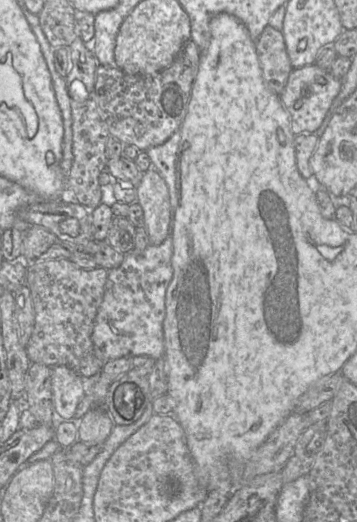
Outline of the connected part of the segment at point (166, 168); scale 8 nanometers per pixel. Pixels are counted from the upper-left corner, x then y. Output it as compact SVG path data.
M178 130L163 144L148 148L145 151L152 163L151 168L154 168L160 174L168 186L171 204L170 236L173 228L175 212L179 206L177 158L181 141L181 132Z

